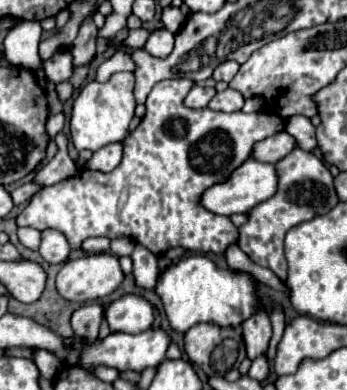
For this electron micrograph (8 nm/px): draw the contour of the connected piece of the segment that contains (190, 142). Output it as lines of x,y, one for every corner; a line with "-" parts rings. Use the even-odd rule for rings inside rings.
174,78
158,82
146,100
146,116
142,118
140,126
128,134
124,142
124,156
118,168
112,172
96,172
96,170
80,170
78,174
54,184
40,188
30,204
18,214
18,226
32,226
36,230
60,230
70,246
76,250
80,248
82,240
90,236
106,236
118,238
128,236
150,252
164,254
168,248
182,246
190,252
216,252
222,254
228,244
238,240
238,228
230,222
228,216
212,214
200,208
198,200
204,188
212,186
214,182
224,182
232,170
236,170
244,160
248,160
254,142
260,142
272,134
284,130
284,120
280,116
272,116
268,112
214,112
210,108
192,110
182,104
186,92
192,88
192,80

